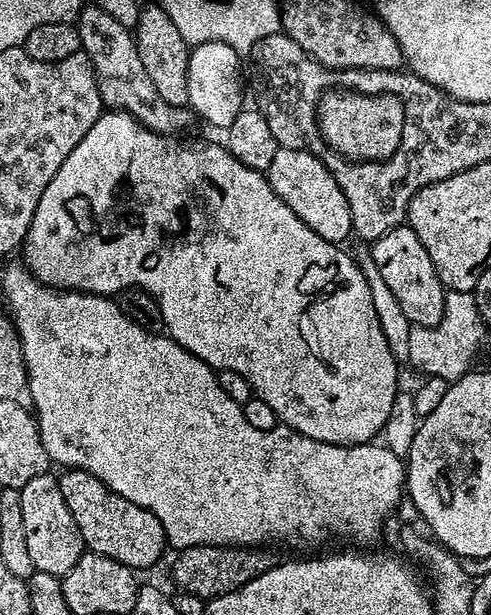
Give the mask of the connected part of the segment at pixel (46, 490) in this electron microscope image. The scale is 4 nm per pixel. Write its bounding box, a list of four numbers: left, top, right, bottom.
[19,471,85,577]

